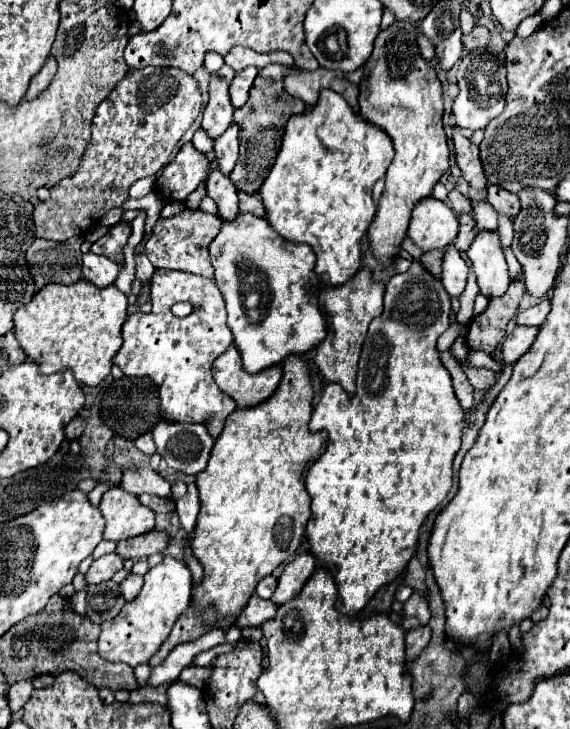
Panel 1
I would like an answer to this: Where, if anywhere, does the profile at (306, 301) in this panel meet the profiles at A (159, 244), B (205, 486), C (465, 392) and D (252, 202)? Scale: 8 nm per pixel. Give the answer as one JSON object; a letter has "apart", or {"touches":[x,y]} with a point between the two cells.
{"A":{"touches":[206,250]},"B":{"touches":[290,355]},"C":"apart","D":{"touches":[253,214]}}

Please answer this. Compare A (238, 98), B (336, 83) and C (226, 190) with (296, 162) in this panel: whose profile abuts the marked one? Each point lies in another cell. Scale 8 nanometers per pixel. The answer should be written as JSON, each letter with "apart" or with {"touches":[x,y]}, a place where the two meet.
{"A":"apart","B":{"touches":[337,93]},"C":"apart"}

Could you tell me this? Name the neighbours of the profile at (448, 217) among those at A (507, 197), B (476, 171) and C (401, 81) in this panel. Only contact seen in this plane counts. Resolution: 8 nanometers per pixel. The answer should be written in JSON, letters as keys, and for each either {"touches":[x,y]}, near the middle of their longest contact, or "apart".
{"A":"apart","B":"apart","C":{"touches":[412,211]}}

